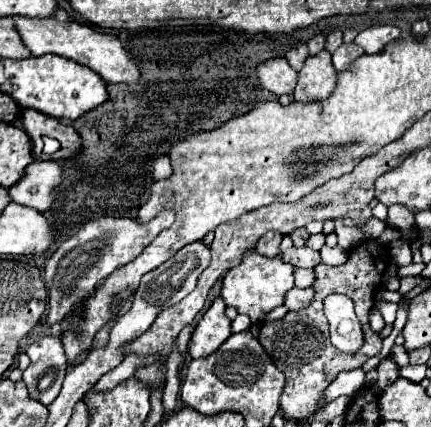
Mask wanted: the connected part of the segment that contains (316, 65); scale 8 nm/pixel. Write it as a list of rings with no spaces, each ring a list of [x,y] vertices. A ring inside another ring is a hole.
[[[322,50],[310,56],[304,68],[298,72],[298,84],[294,90],[296,102],[320,102],[326,100],[338,82],[338,72],[332,66],[332,54]]]

